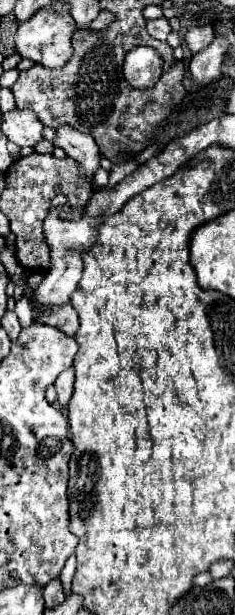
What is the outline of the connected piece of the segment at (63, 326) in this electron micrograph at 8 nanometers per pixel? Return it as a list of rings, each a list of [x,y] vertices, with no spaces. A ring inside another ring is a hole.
[[[64,306],[62,310],[54,310],[54,314],[50,314],[50,318],[42,318],[42,324],[62,330],[66,336],[74,336],[80,328],[78,314],[72,306]]]

